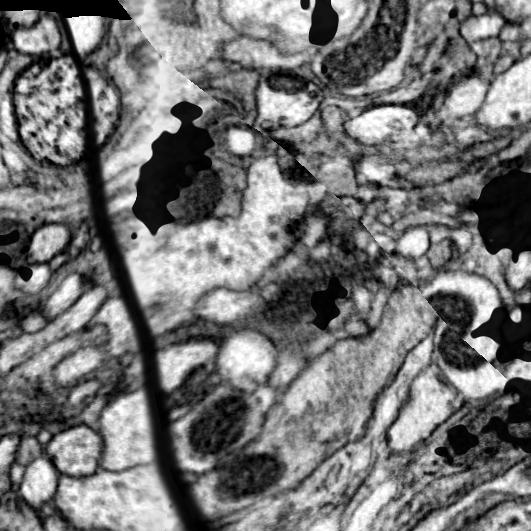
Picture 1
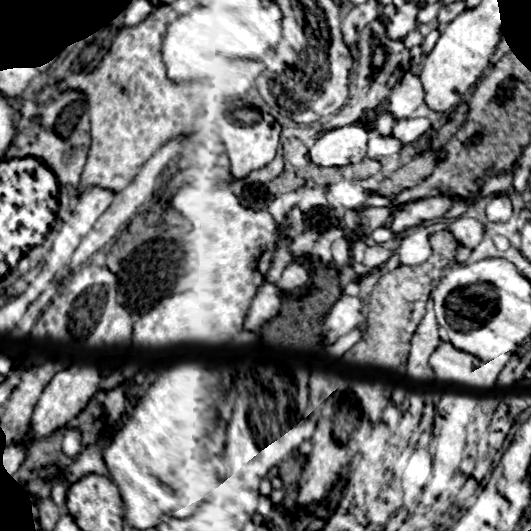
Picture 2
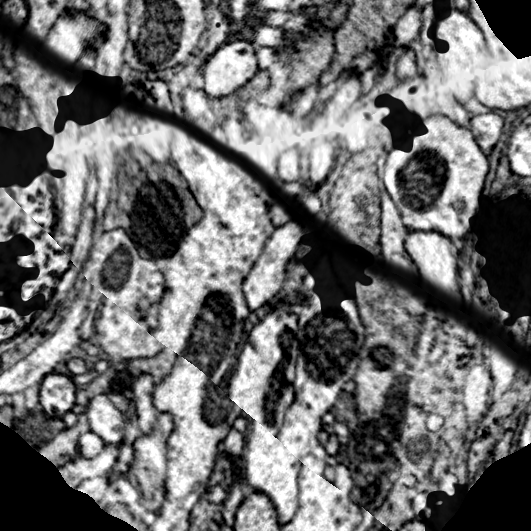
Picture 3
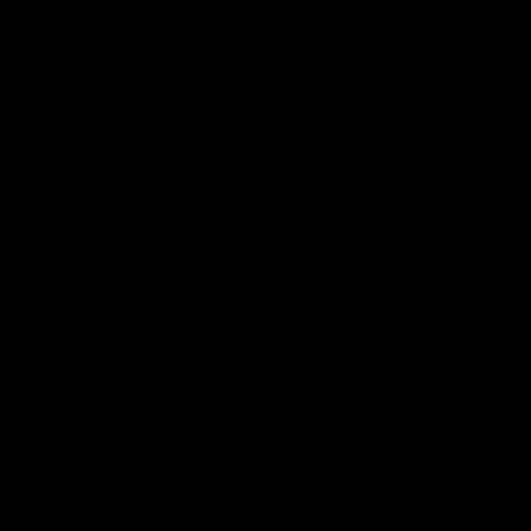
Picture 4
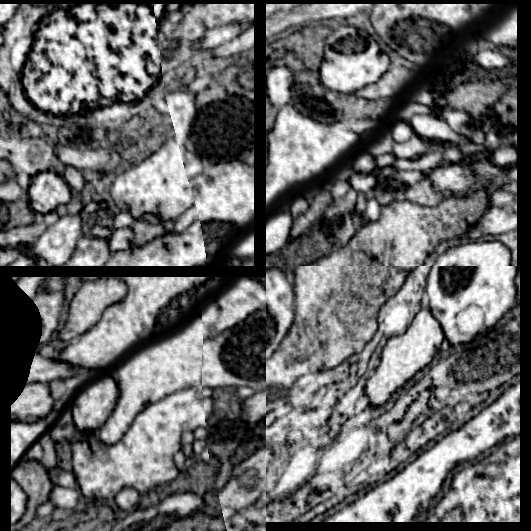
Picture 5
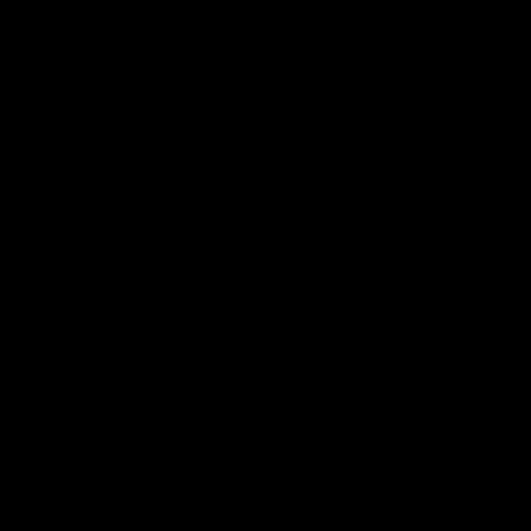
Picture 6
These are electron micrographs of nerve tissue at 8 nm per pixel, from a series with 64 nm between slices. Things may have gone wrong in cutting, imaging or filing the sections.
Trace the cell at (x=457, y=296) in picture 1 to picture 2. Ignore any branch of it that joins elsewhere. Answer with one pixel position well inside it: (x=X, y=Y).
(x=485, y=303)

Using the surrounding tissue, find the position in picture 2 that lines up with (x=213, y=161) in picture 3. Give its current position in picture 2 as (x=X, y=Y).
(x=240, y=223)

